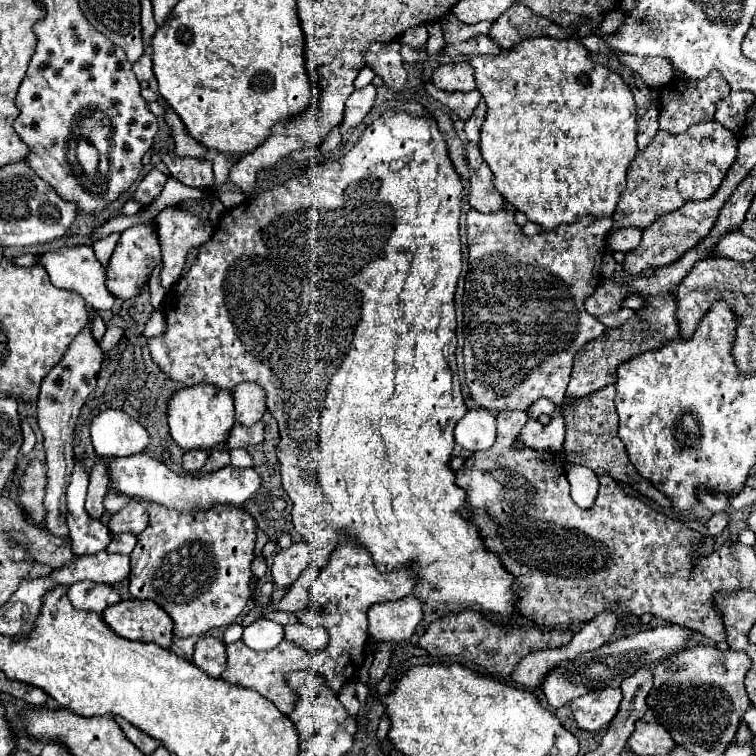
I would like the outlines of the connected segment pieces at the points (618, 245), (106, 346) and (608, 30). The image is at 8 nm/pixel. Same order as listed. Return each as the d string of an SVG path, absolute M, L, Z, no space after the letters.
M625 226L625 228L617 228L615 232L609 234L607 246L611 252L629 252L633 250L637 244L641 242L641 230L635 226Z
M107 326L107 332L105 332L105 336L101 338L101 342L99 342L99 348L101 348L101 352L109 352L117 342L119 342L119 338L123 336L123 328L119 328L119 326Z
M613 10L611 14L607 14L607 18L603 20L603 26L599 28L599 32L601 34L605 34L605 36L611 36L611 34L615 34L621 26L623 26L623 20L625 18L625 14L621 12L621 10Z

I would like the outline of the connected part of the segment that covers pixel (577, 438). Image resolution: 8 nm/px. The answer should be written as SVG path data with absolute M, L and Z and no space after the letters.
M607 386L607 388L591 394L591 398L583 398L583 402L571 402L571 406L567 406L567 402L563 402L561 408L563 408L563 418L567 422L567 434L565 434L565 444L563 444L563 456L557 454L555 460L561 466L581 464L581 466L591 468L597 476L607 474L607 476L615 478L617 482L627 482L637 492L641 492L649 500L657 502L659 506L671 508L671 502L665 498L665 494L661 494L655 486L651 486L651 482L647 482L631 466L625 446L617 436L617 410L615 410L613 400L615 400L615 386Z

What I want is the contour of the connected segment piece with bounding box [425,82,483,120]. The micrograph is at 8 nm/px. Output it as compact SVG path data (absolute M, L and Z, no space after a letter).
M433 82L425 84L425 90L439 102L443 102L445 106L449 106L453 112L457 112L463 120L467 120L471 116L471 112L479 106L479 102L483 100L479 90L471 90L471 92L447 92L437 88Z

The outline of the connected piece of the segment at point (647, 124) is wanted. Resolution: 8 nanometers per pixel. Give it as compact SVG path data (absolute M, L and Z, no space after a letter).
M653 106L647 110L647 114L643 118L639 118L639 134L637 134L637 144L639 144L639 152L643 152L649 142L653 140L655 132L659 130L659 124L657 124L657 116L659 116L659 108Z

